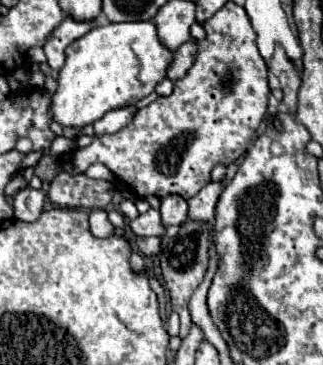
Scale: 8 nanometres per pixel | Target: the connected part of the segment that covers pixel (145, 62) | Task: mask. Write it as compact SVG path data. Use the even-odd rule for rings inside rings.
M153 21L109 23L95 27L65 51L67 61L59 71L59 89L51 97L51 117L69 127L85 127L111 109L133 105L167 77L173 51L165 51L157 39Z

